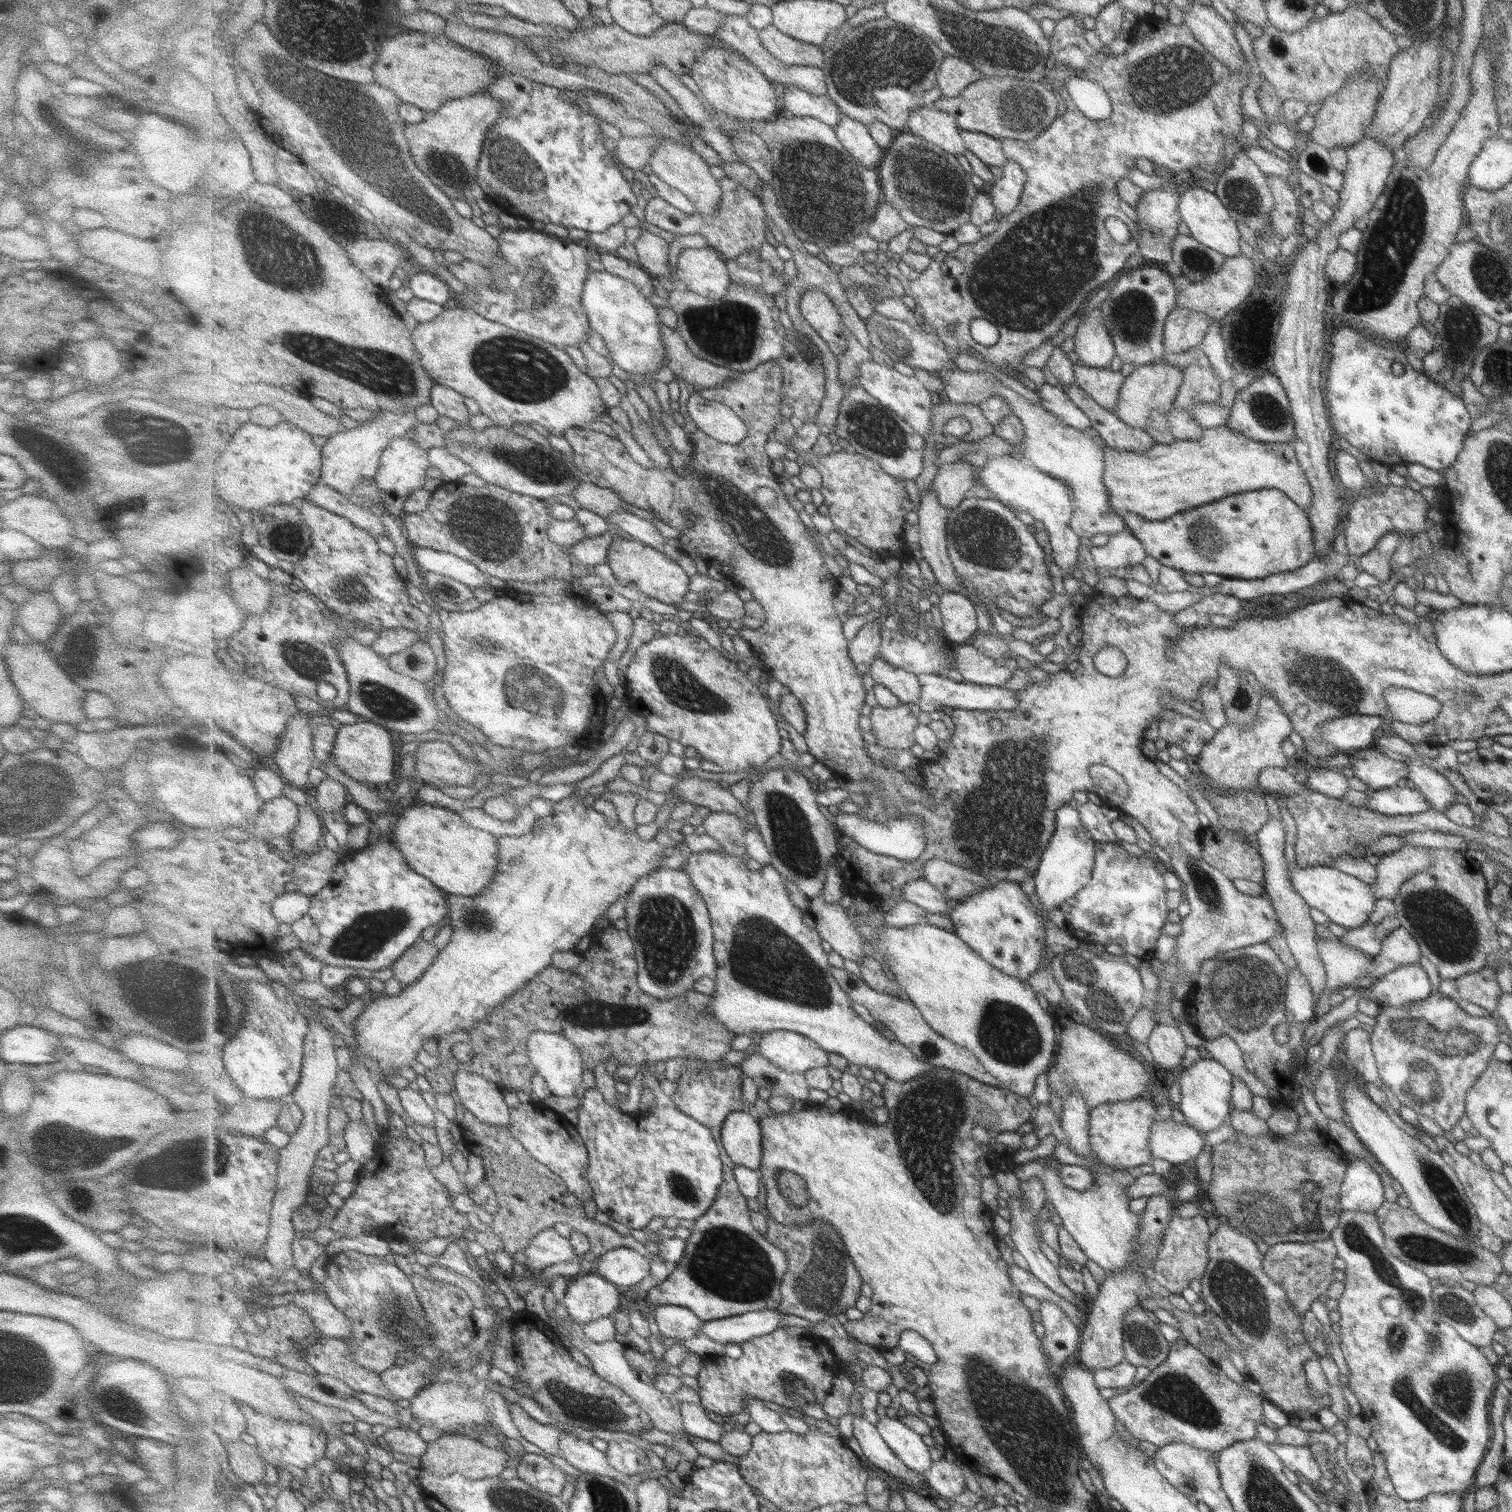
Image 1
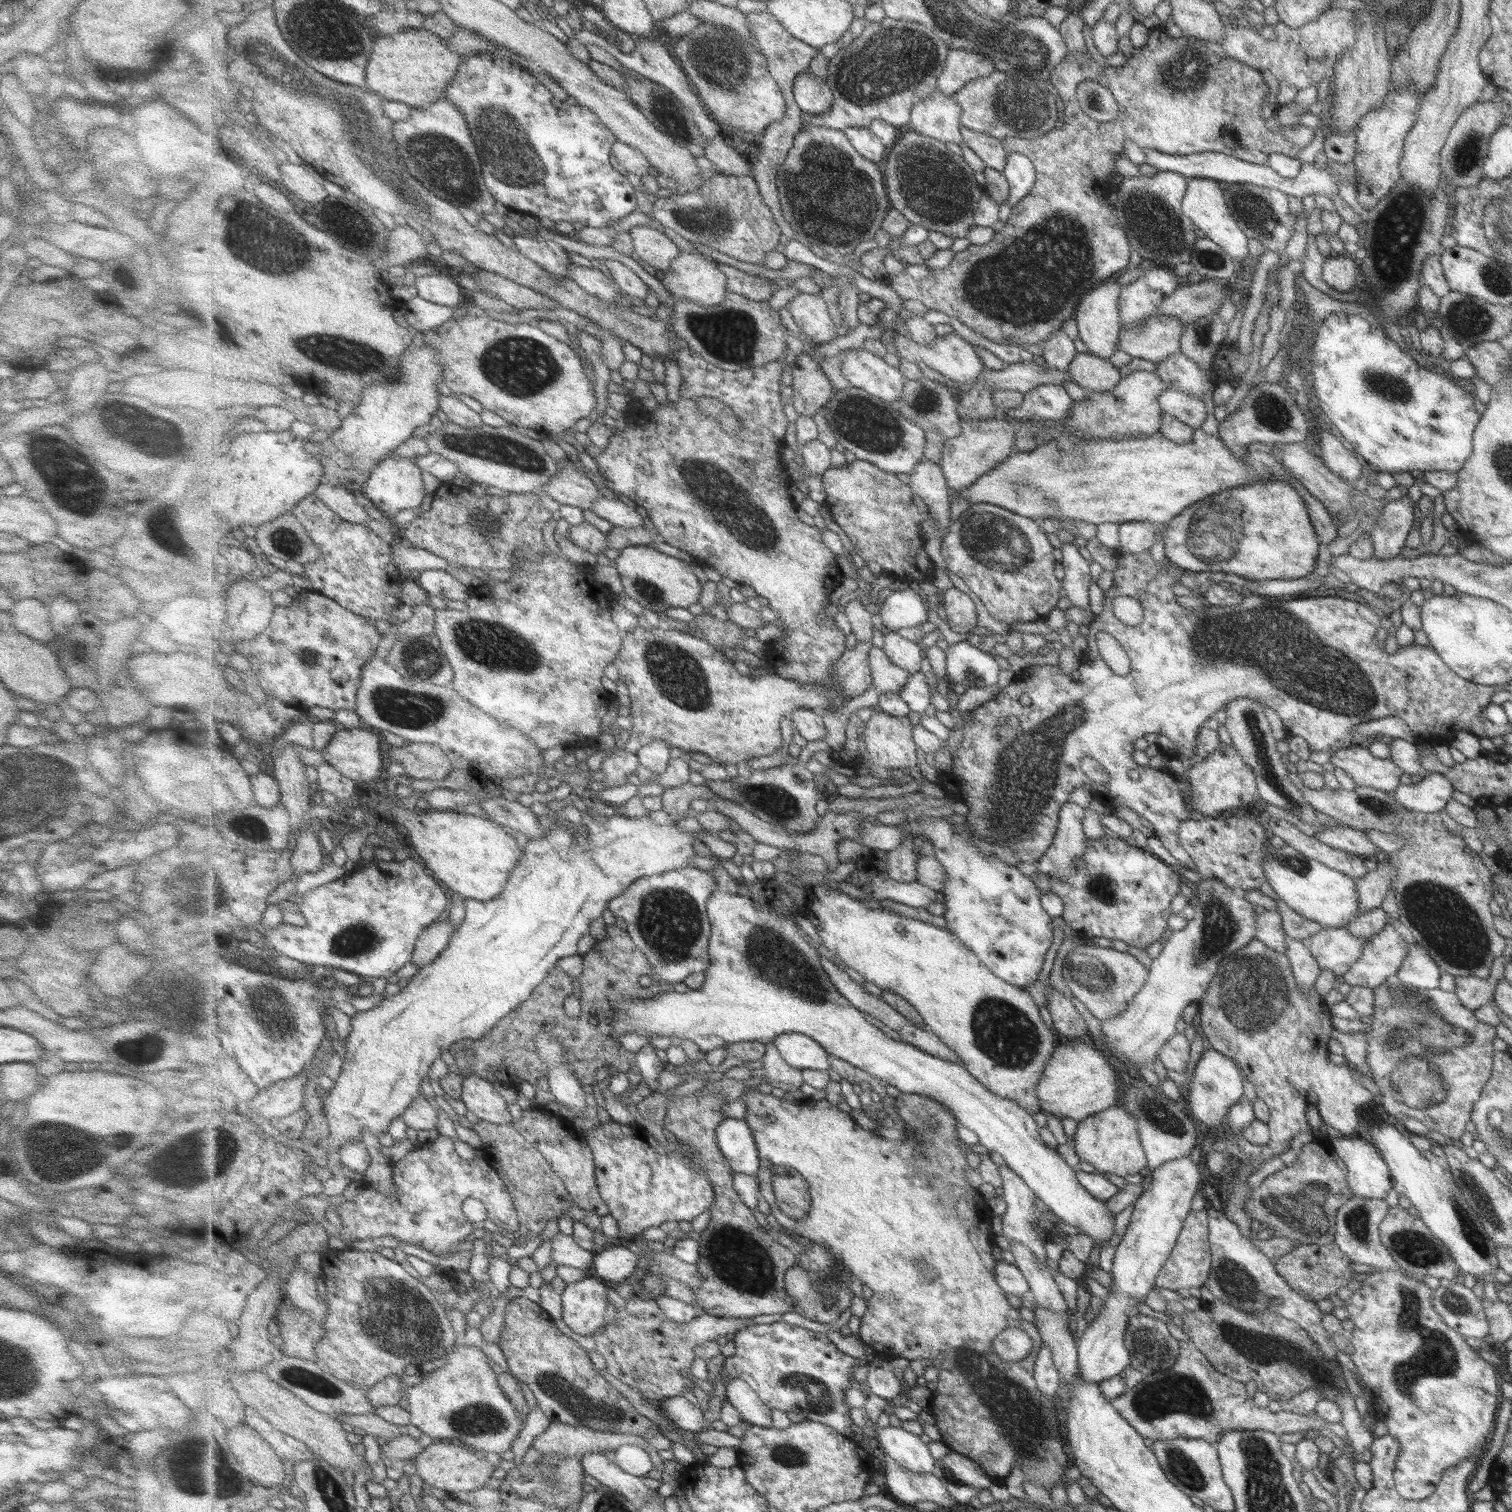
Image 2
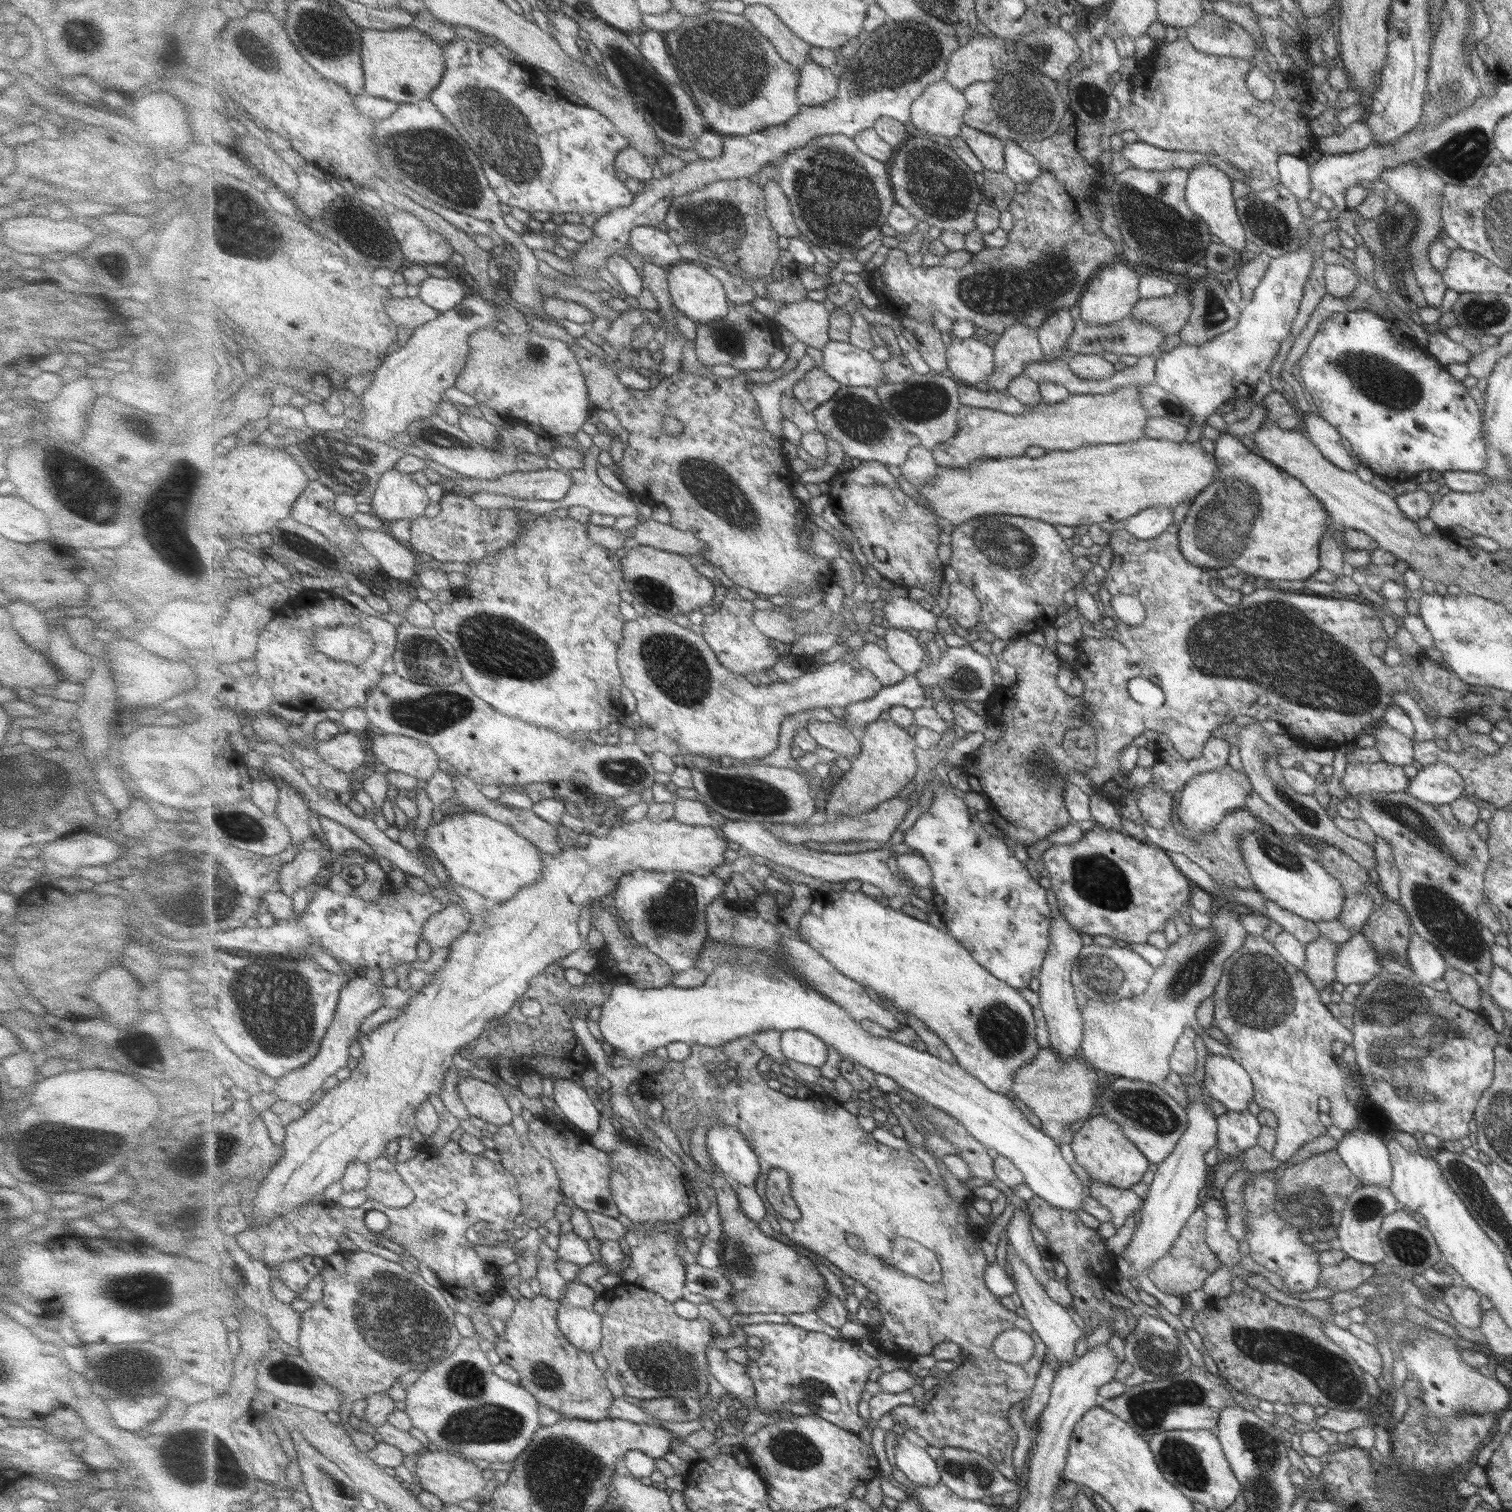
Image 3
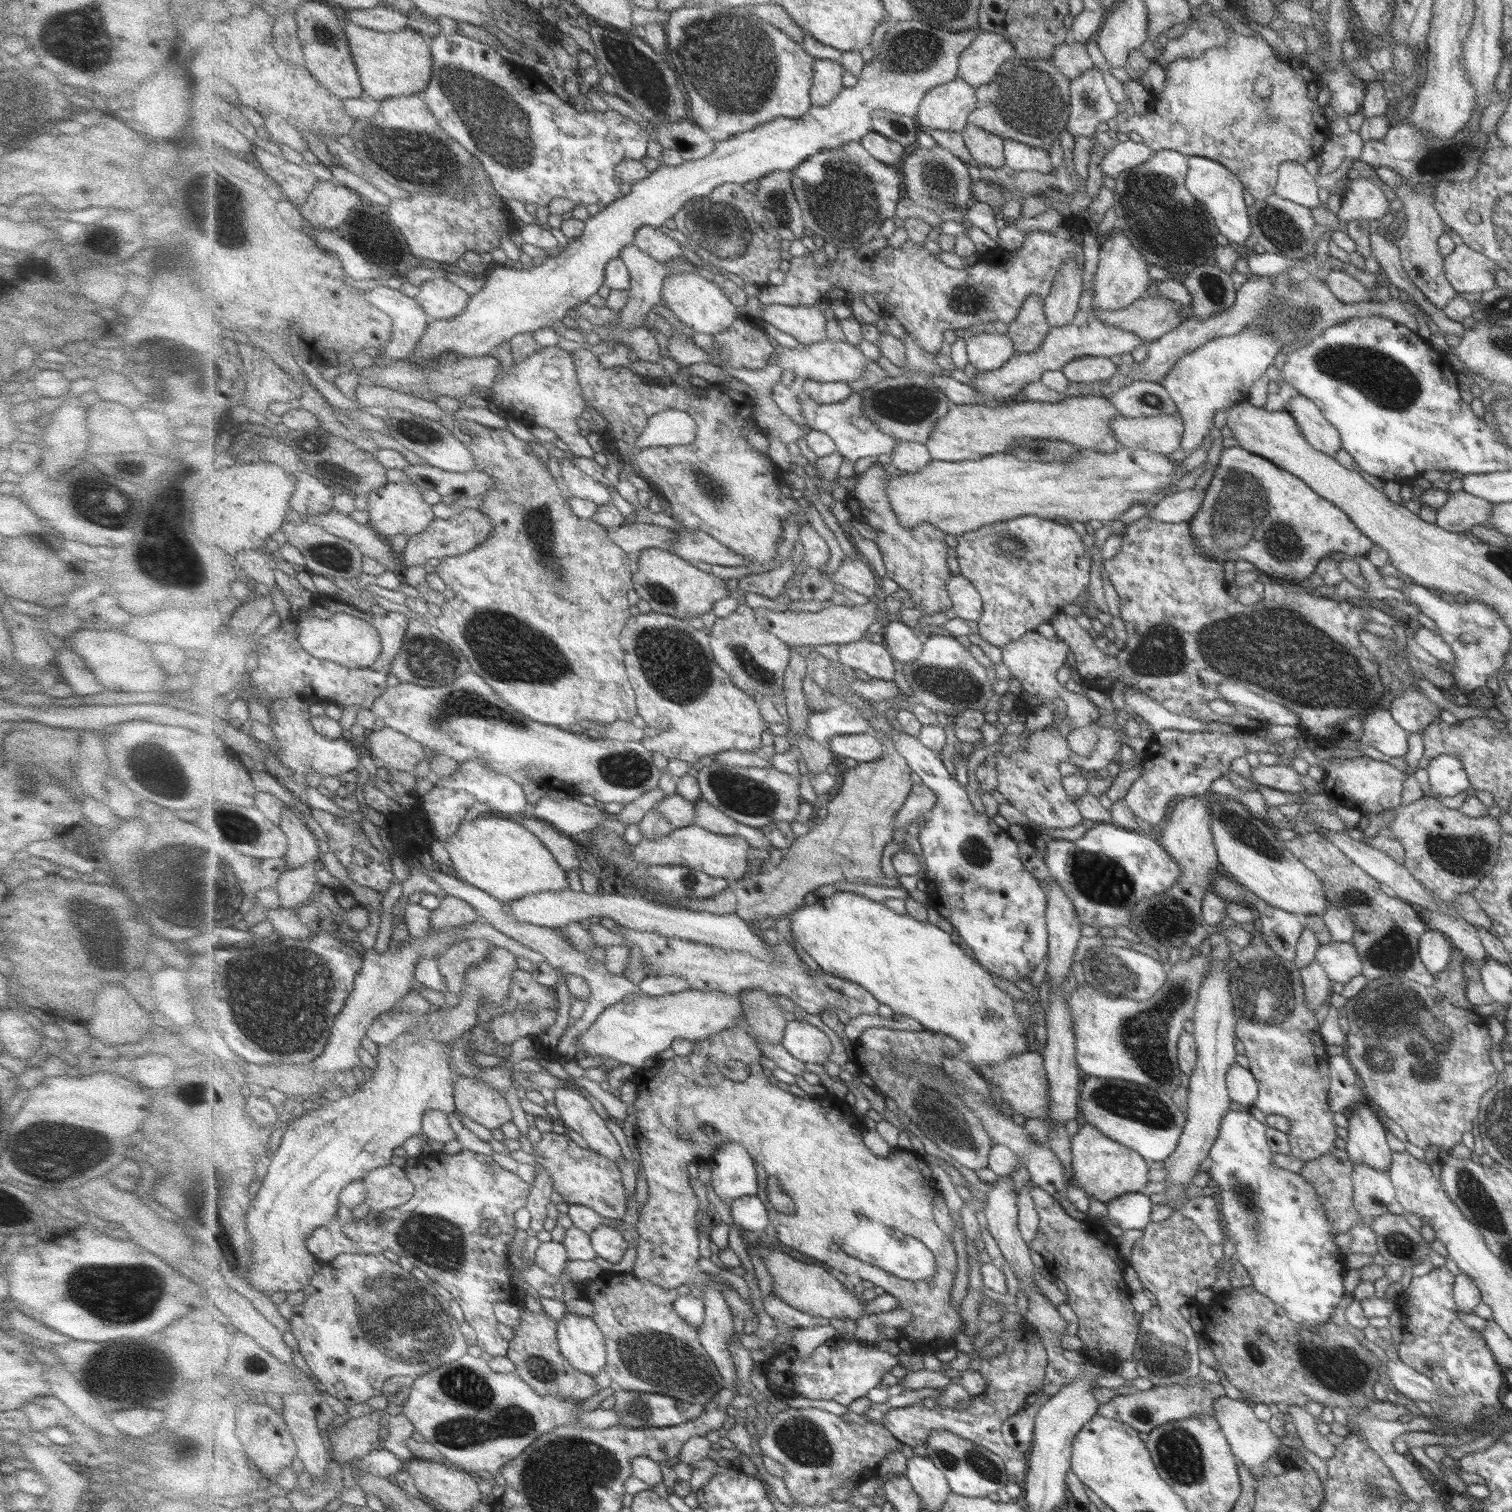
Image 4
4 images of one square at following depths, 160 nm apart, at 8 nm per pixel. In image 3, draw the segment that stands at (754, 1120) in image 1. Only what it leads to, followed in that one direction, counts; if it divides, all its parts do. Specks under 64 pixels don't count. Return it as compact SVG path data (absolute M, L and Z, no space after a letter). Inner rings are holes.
M719 1125L707 1130L705 1137L707 1151L711 1159L715 1161L717 1169L721 1170L721 1174L728 1184L735 1190L742 1186L753 1188L761 1173L759 1156L757 1155L756 1148L751 1147L751 1143L745 1139L741 1131L733 1127Z

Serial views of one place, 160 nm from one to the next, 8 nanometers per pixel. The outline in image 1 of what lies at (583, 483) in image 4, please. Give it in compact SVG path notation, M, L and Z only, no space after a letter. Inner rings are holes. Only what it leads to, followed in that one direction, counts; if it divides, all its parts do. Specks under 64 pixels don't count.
M619 511L608 516L611 524L618 526L623 533L625 539L642 542L647 546L661 549L667 538L661 536L661 532L657 530L657 526L650 520L639 518L635 514L627 511Z

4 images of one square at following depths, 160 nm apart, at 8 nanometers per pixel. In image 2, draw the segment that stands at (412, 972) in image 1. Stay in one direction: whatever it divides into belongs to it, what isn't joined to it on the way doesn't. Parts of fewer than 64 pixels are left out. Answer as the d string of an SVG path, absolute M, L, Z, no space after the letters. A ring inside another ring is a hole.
M448 919L436 921L427 927L418 938L409 964L421 965L423 968L439 958L439 955L449 946L457 928Z

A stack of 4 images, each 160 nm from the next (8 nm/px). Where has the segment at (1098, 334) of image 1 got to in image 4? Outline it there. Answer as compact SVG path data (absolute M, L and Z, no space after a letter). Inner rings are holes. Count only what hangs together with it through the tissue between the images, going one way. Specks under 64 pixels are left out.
M1115 229L1106 236L1106 241L1100 244L1100 260L1098 270L1095 273L1094 286L1094 310L1115 310L1123 308L1130 302L1137 301L1145 296L1146 288L1150 284L1147 272L1147 262L1143 256L1135 250L1135 246L1129 244L1129 240L1121 230Z

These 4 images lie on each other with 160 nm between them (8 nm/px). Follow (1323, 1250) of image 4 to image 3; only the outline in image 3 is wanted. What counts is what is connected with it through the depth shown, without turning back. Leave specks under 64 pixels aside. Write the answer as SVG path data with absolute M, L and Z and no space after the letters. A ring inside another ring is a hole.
M1248 1110L1227 1111L1215 1118L1215 1124L1216 1149L1220 1161L1233 1161L1256 1145L1260 1125L1257 1118ZM1249 1173L1242 1182L1242 1203L1245 1209L1244 1241L1249 1246L1249 1256L1253 1262L1263 1266L1281 1278L1283 1286L1289 1294L1311 1292L1318 1285L1320 1266L1315 1256L1315 1249L1310 1244L1299 1239L1299 1231L1283 1218L1279 1218L1273 1202L1275 1202L1275 1186L1278 1183L1278 1173Z

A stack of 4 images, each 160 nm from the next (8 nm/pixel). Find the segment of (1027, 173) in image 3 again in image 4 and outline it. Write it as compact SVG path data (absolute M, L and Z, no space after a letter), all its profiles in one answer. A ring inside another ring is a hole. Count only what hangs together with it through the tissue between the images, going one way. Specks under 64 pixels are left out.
M1005 142L1006 166L1015 172L1039 172L1049 174L1053 171L1053 162L1046 148L1035 148L1021 142Z

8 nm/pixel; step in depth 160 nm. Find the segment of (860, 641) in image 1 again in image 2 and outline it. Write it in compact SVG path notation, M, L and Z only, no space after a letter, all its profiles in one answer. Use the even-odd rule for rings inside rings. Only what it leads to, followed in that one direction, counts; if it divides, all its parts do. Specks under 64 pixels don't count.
M663 625L658 626L657 628L652 628L651 630L643 630L640 626L635 628L635 630L631 630L631 632L627 632L624 638L623 647L621 653L619 653L619 657L616 658L613 664L617 666L619 669L620 680L625 683L628 689L628 694L631 700L631 721L632 721L632 729L630 730L629 740L620 745L625 752L629 752L629 754L635 754L639 752L639 750L647 744L651 744L651 742L655 740L663 740L665 743L669 744L671 749L678 748L681 752L687 752L689 754L692 753L702 753L707 755L709 759L712 760L713 763L717 763L719 765L725 764L739 764L739 762L753 760L753 758L763 758L765 756L773 755L774 752L777 752L779 748L781 748L781 744L783 742L779 742L779 720L783 720L787 714L792 714L796 710L800 708L818 711L822 713L825 710L828 710L828 706L834 702L834 700L838 700L838 702L847 702L848 700L853 700L853 698L857 698L857 696L861 696L863 692L867 692L873 684L872 671L870 668L870 658L871 651L873 650L873 646L871 643L858 643L855 649L847 650L841 660L835 664L835 670L833 670L833 679L835 679L835 685L839 688L831 688L831 690L825 690L825 688L815 688L815 686L807 686L807 684L801 684L801 682L796 682L795 680L787 680L787 678L781 678L781 676L777 676L777 674L773 675L764 675L764 676L743 676L737 668L735 668L734 661L729 660L723 652L715 649L713 645L707 642L706 639L695 638L695 636L691 636L691 634L687 634L685 632L678 632L677 630L669 629L664 627Z

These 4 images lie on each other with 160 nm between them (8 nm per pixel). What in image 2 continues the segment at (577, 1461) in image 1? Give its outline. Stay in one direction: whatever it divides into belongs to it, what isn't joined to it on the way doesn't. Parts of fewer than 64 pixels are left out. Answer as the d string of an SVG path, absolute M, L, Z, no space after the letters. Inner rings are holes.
M604 1453L586 1454L582 1456L582 1463L589 1476L632 1502L638 1509L646 1506L654 1496L660 1496L657 1490L645 1484L643 1477L624 1471L615 1461L609 1460Z

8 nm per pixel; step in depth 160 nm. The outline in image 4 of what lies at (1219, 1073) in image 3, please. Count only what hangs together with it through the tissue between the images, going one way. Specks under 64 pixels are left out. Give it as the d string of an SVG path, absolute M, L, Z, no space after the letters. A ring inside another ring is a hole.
M1234 1062L1227 1069L1224 1082L1229 1100L1248 1108L1253 1104L1257 1097L1257 1086L1249 1069Z

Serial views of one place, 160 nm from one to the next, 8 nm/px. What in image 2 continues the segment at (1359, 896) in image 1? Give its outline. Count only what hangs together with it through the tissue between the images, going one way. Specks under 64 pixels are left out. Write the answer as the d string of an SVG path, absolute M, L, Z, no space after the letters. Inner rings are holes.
M1265 843L1261 868L1265 882L1273 889L1277 899L1303 918L1313 920L1324 928L1341 928L1357 916L1354 880L1316 860L1305 858L1288 844L1272 847Z

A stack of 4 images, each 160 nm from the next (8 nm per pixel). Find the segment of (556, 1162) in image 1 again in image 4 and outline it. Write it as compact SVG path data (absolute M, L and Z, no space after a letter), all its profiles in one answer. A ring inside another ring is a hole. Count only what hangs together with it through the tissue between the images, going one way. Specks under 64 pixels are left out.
M555 1132L543 1133L533 1146L536 1163L541 1164L554 1182L555 1192L570 1205L592 1208L606 1220L621 1220L628 1212L627 1192L623 1186L623 1174L619 1166L593 1150L581 1148L567 1135Z

